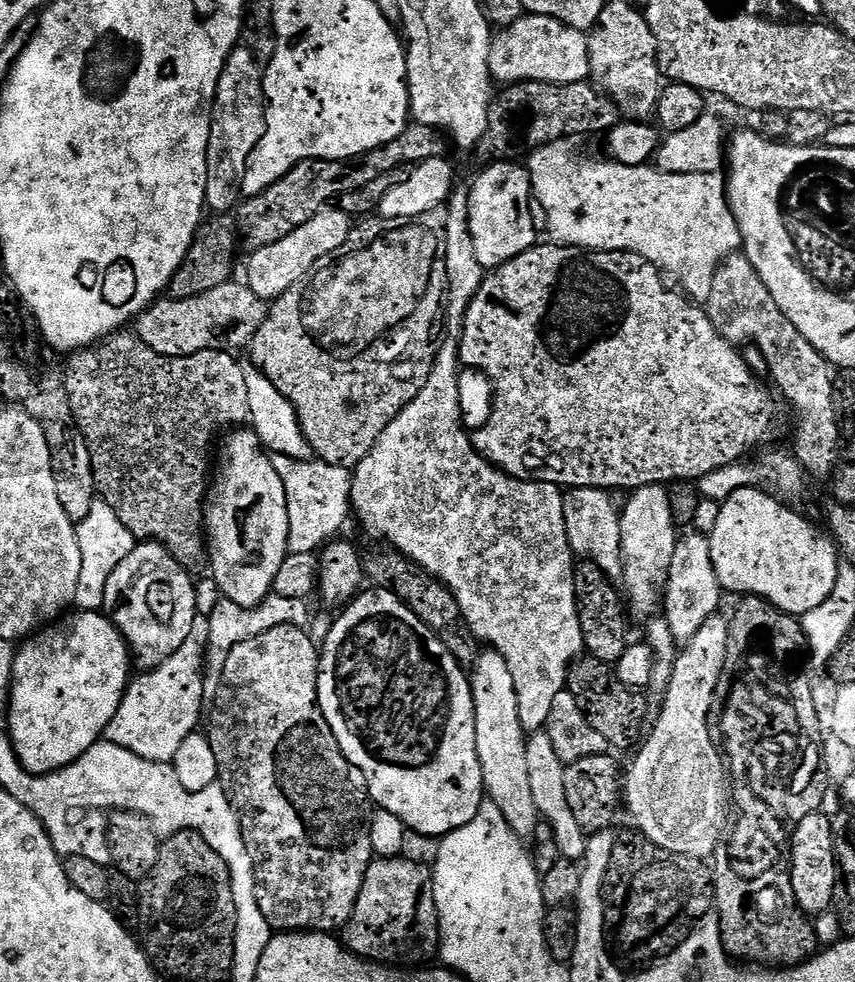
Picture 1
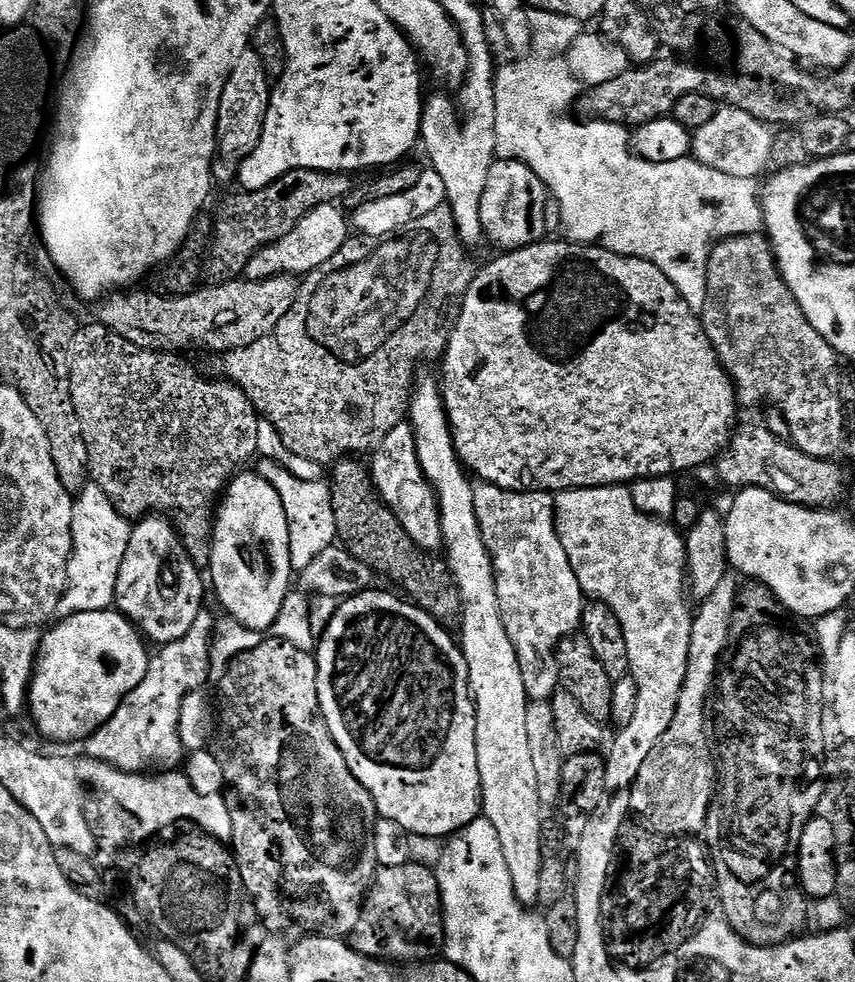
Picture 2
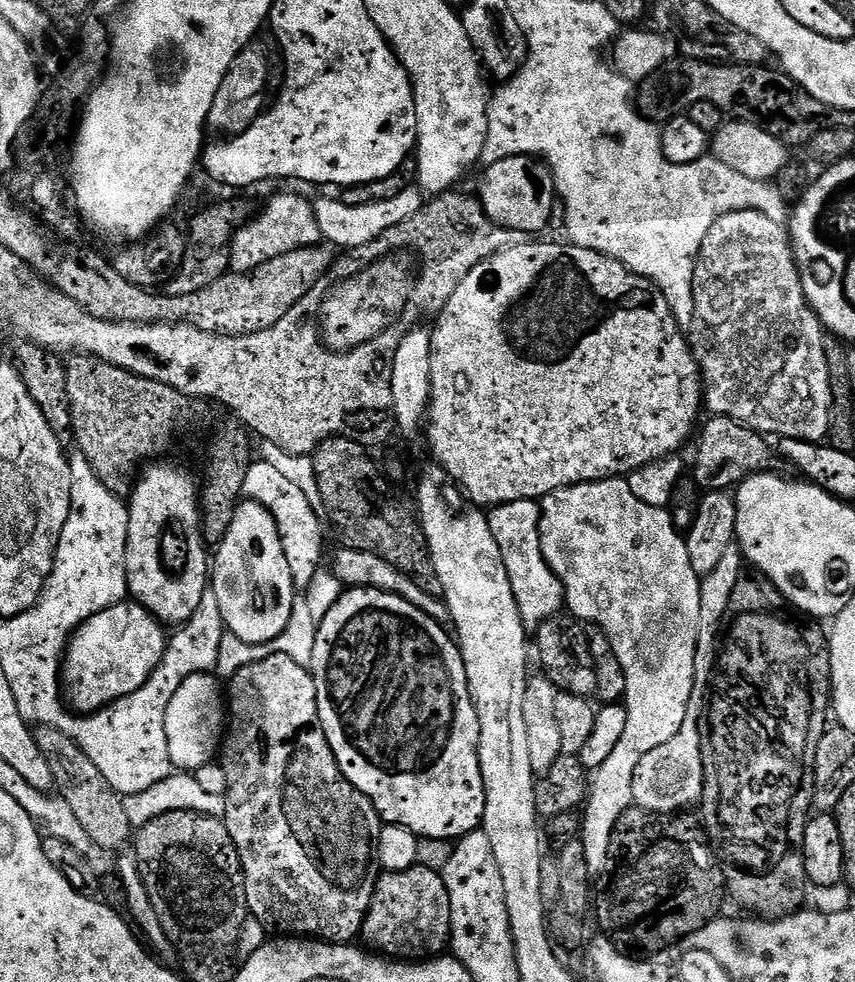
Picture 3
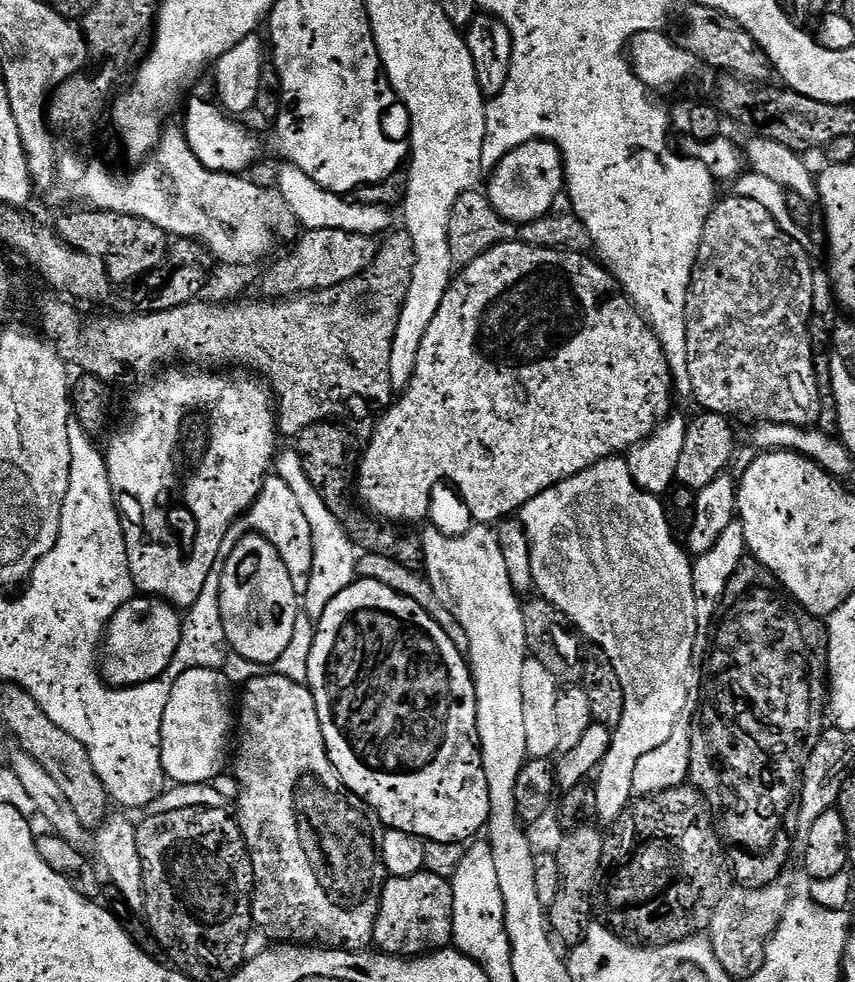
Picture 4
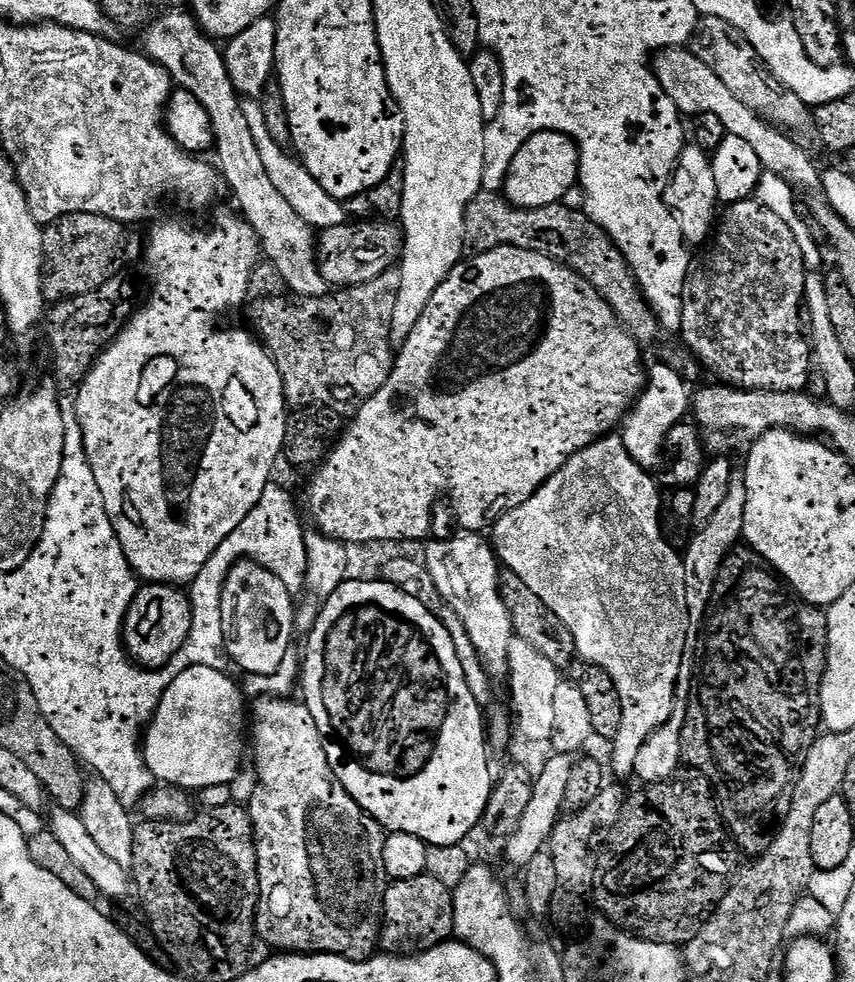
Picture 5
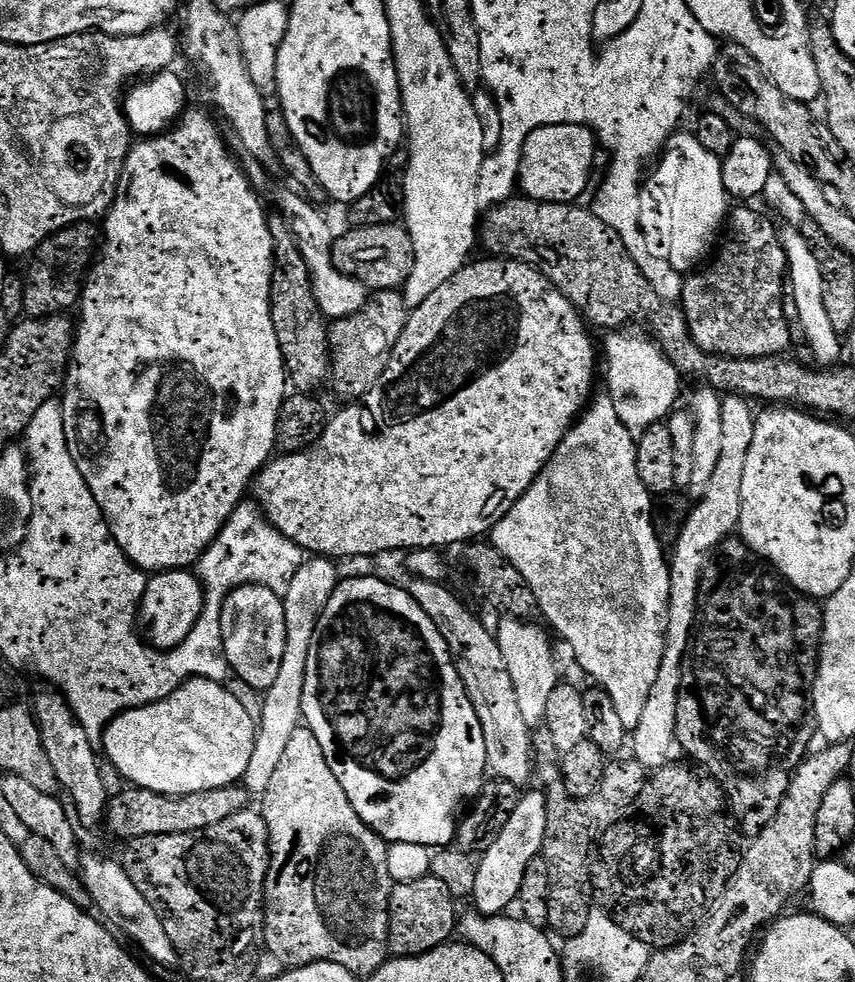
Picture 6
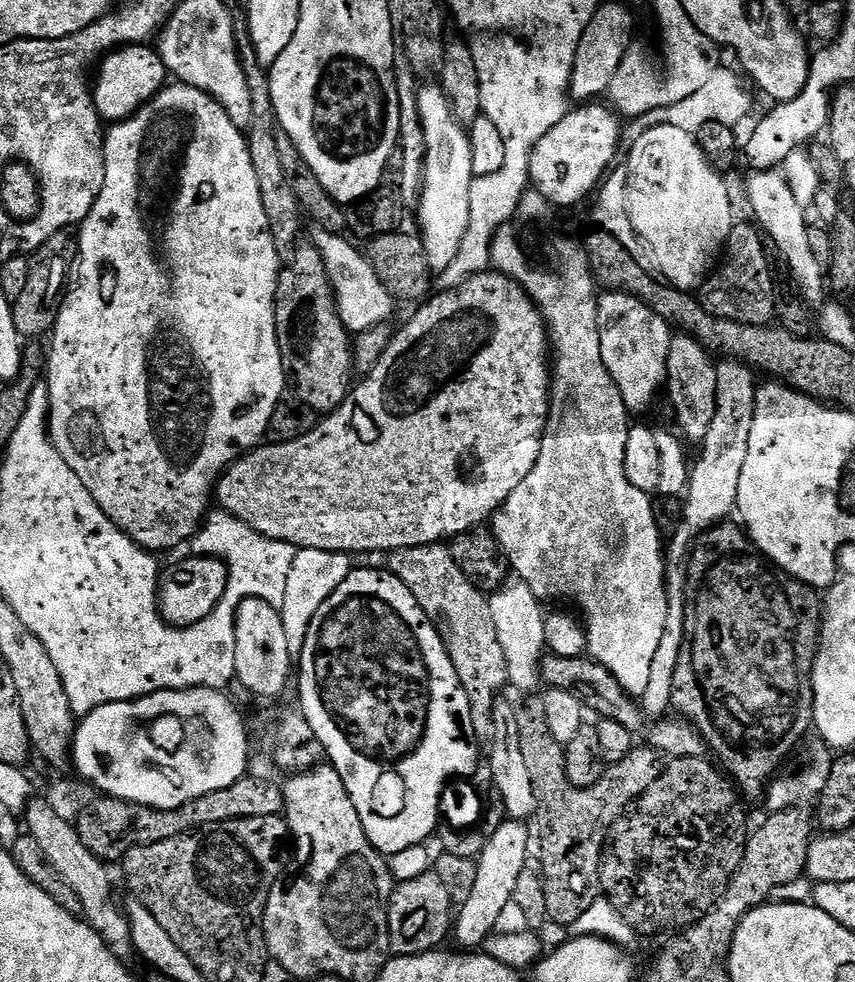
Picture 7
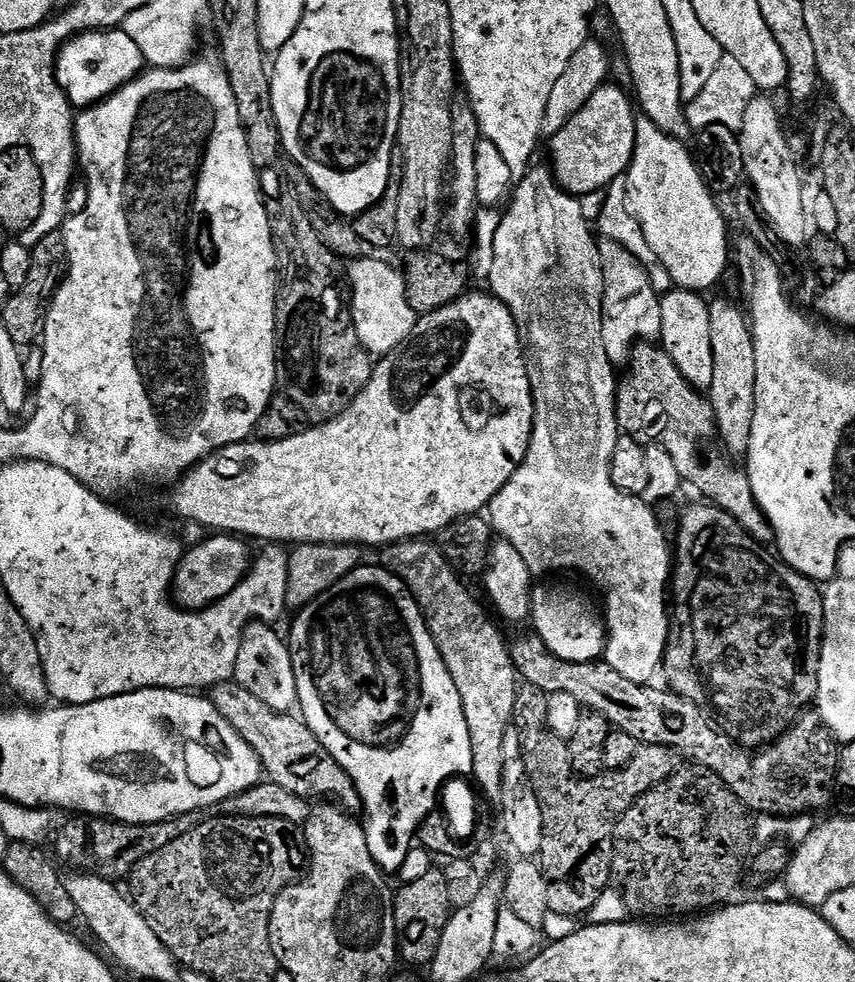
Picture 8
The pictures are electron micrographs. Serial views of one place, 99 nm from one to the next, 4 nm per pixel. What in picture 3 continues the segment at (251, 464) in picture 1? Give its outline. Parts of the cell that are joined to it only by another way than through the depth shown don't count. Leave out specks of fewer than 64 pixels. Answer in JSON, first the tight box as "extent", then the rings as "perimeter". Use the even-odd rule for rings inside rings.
{"extent":[210,499,298,646],"perimeter":[[[245,499],[237,503],[232,521],[215,549],[214,559],[210,564],[210,587],[217,594],[225,629],[237,636],[245,645],[261,646],[260,644],[272,640],[279,641],[283,637],[298,591],[292,584],[290,565],[275,519],[259,502]]]}

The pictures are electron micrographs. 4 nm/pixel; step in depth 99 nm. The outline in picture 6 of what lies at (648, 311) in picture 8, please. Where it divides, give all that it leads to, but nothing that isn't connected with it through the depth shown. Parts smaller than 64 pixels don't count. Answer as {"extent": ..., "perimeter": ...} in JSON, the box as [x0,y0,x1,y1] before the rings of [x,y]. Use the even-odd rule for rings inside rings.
{"extent":[602,330,682,434],"perimeter":[[[612,330],[608,341],[602,344],[602,360],[608,363],[608,388],[606,395],[614,402],[622,426],[634,434],[645,432],[650,426],[667,421],[677,407],[682,374],[666,358],[659,344],[647,335],[639,336],[632,330]]]}

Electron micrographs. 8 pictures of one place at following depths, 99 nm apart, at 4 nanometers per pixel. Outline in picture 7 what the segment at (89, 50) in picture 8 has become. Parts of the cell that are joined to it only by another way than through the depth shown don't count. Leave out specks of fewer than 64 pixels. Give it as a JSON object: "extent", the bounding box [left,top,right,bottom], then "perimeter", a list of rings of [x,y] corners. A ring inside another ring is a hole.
{"extent":[91,43,170,122],"perimeter":[[[147,43],[130,44],[107,53],[99,61],[98,69],[100,68],[100,73],[97,74],[96,80],[94,76],[94,87],[91,89],[91,94],[92,101],[96,104],[96,113],[100,115],[101,121],[119,122],[127,120],[144,101],[151,100],[161,88],[165,87],[170,76],[168,67],[162,62],[159,51],[155,47],[148,47],[152,46]]]}

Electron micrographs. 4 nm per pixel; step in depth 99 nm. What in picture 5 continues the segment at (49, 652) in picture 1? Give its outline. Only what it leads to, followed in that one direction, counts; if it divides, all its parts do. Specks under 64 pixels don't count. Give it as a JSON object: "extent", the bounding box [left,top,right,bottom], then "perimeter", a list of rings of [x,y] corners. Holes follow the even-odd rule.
{"extent":[124,583,191,668],"perimeter":[[[145,583],[137,591],[124,619],[124,646],[141,668],[163,668],[182,650],[191,626],[191,602],[183,587]]]}

